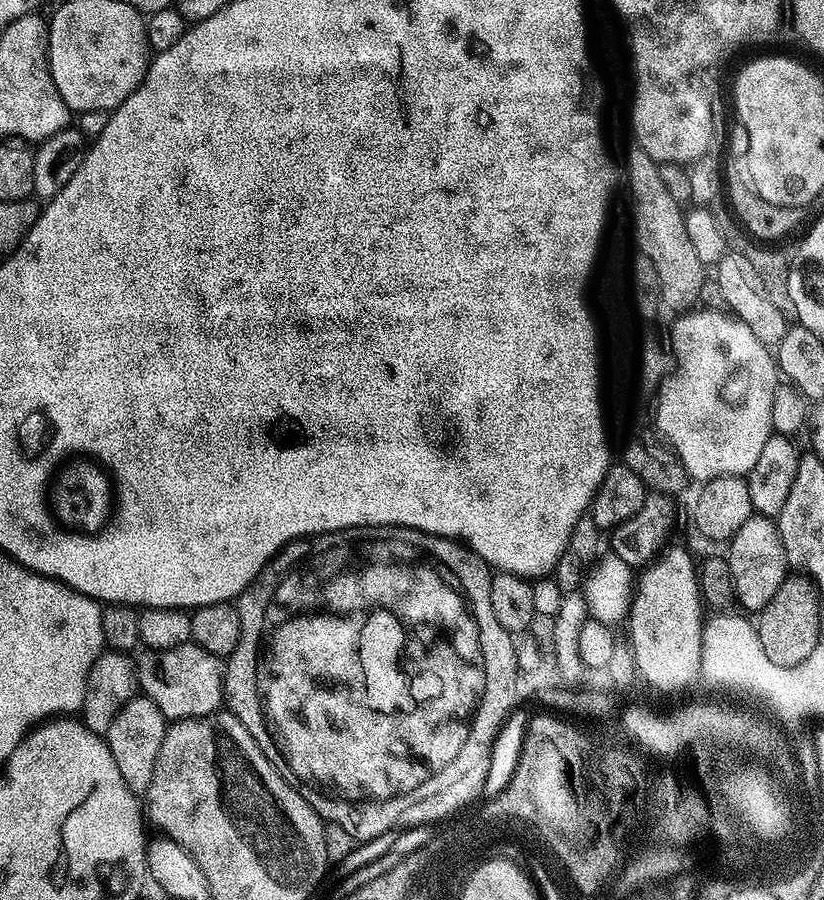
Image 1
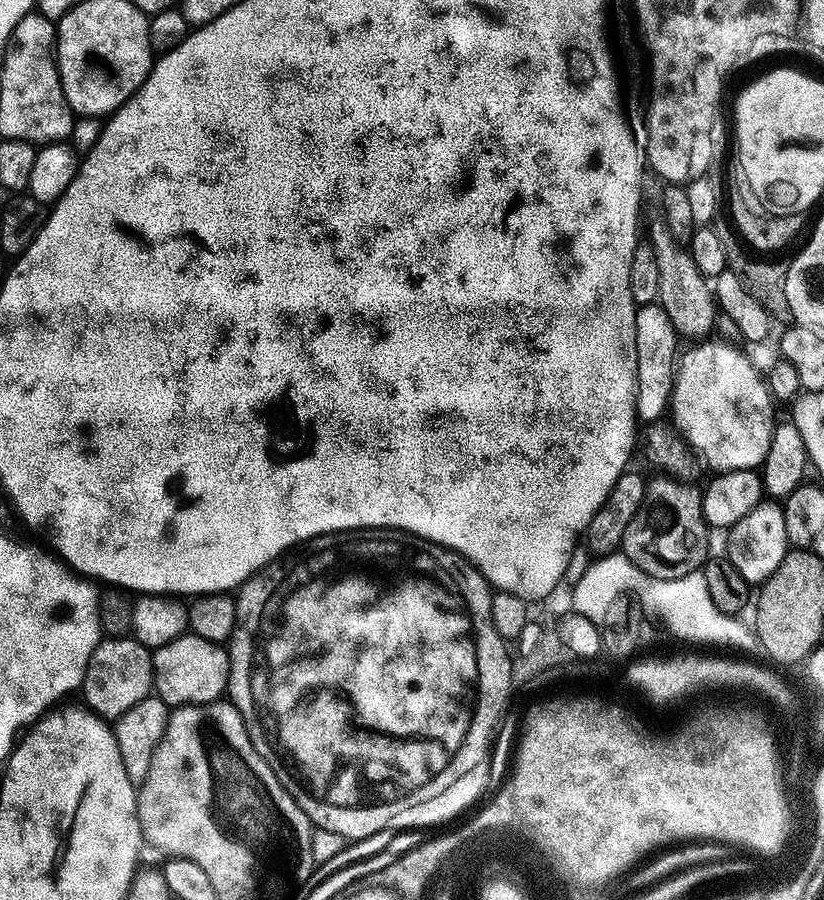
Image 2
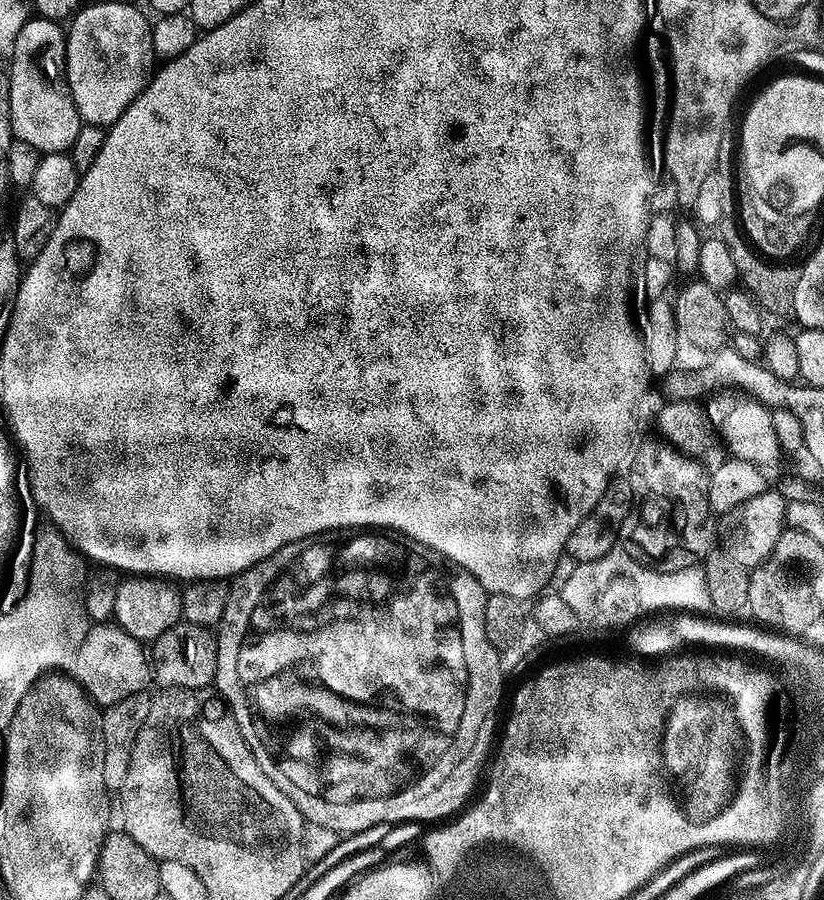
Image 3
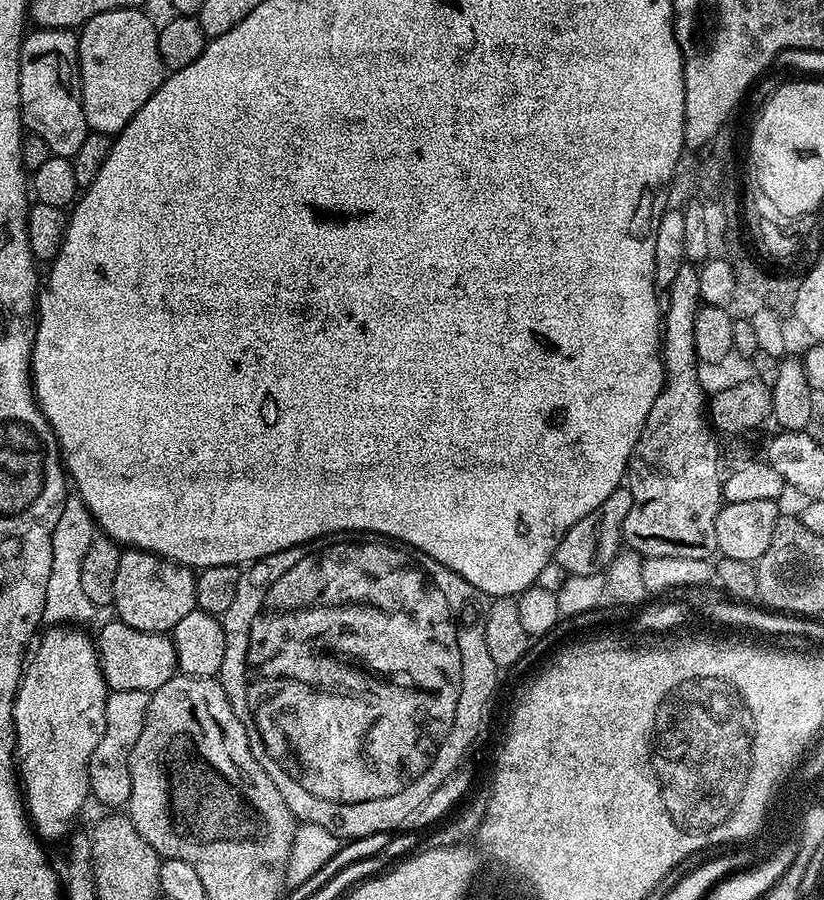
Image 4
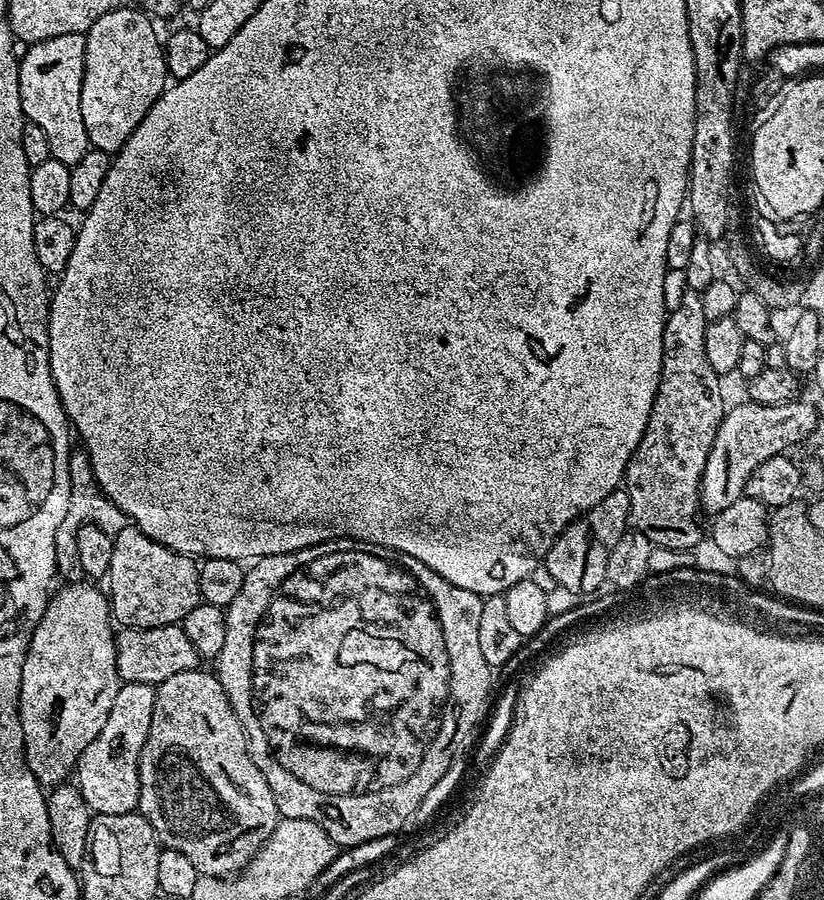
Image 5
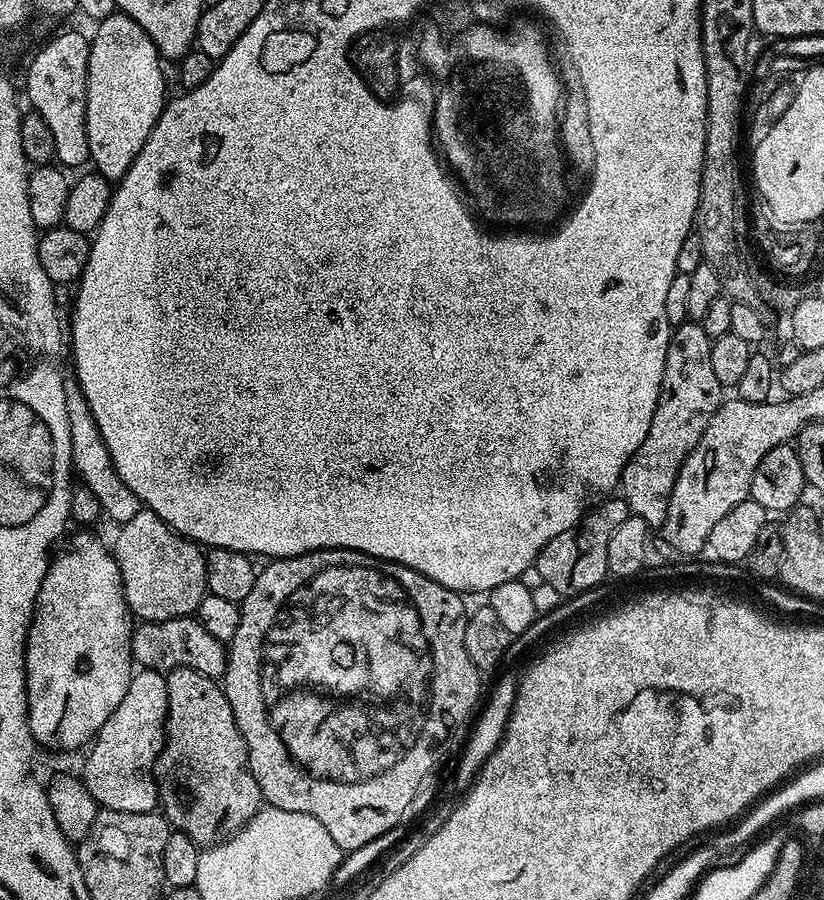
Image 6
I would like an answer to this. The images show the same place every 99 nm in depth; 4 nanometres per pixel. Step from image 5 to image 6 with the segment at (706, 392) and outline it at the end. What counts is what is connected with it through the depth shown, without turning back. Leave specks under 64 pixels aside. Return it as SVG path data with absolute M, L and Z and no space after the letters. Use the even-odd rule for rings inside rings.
M685 322L675 325L668 340L662 386L654 418L650 418L650 430L646 430L642 446L634 450L620 475L618 488L628 503L629 513L644 519L649 526L663 525L678 470L682 462L686 462L690 450L698 446L698 438L702 438L702 430L710 426L710 418L714 418L720 409L722 389L710 362L712 341L713 337L706 334L703 323Z

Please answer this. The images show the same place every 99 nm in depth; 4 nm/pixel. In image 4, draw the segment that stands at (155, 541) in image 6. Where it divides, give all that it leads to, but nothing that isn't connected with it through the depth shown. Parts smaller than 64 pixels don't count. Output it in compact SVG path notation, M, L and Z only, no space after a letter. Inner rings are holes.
M138 548L121 551L118 574L114 577L112 604L118 619L134 630L171 633L172 628L186 618L186 614L197 611L193 569Z

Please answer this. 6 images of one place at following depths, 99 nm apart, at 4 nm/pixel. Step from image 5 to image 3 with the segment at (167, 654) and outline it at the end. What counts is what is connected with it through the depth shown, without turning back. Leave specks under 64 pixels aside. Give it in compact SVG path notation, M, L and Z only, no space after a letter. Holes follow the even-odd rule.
M115 622L92 624L89 627L86 638L82 638L82 646L74 657L75 664L75 675L88 695L100 706L145 691L149 687L147 684L151 685L154 680L154 664L145 641L126 634L126 630L122 630Z

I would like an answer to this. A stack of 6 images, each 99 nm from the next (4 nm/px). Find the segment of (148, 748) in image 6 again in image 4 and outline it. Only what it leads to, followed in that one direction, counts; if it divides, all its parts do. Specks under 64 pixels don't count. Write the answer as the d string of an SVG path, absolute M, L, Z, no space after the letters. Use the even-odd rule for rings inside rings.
M142 690L109 691L106 702L106 726L88 767L88 791L93 801L105 804L108 810L120 810L127 805L131 792L128 760L146 722L149 693Z

